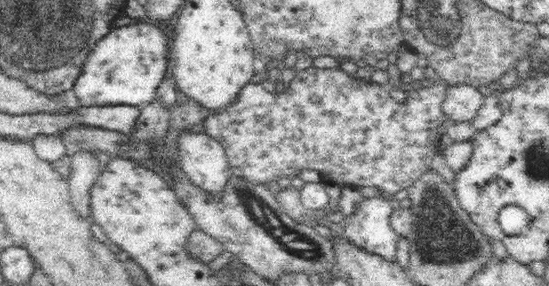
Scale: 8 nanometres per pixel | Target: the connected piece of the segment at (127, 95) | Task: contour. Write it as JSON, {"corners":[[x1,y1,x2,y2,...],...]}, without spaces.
{"corners":[[143,19,111,29,91,51,81,77,72,87,79,106,129,105,140,108,154,102,157,87,169,66,167,53,170,53,172,42,170,33,161,24]]}

